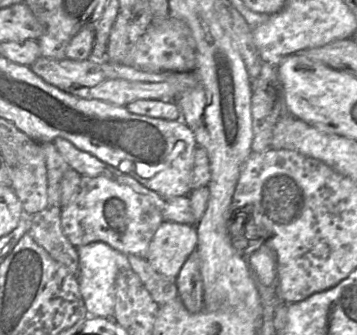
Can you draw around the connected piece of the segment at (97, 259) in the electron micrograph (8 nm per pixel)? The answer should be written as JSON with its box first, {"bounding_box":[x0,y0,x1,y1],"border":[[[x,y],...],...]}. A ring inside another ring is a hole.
{"bounding_box":[76,241,131,319],"border":[[[102,241],[91,242],[76,248],[79,257],[77,272],[79,288],[89,316],[113,319],[115,279],[121,270],[131,268],[128,256]]]}

